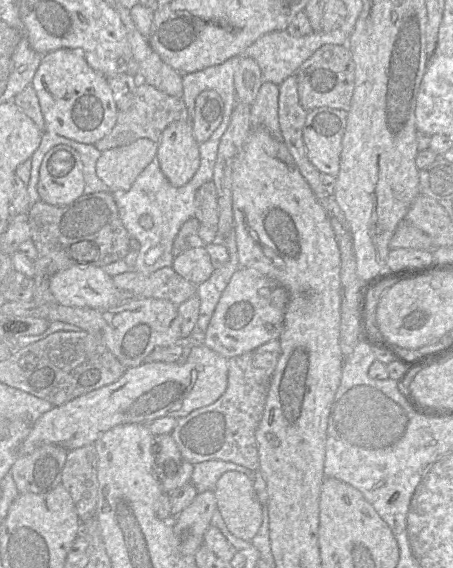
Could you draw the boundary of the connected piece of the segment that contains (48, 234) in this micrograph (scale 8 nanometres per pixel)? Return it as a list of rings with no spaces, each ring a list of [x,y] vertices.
[[[110,191],[83,194],[74,202],[54,206],[39,200],[28,211],[31,240],[37,249],[34,261],[33,300],[38,304],[57,303],[50,290],[53,275],[72,266],[103,267],[124,259],[129,248],[130,236],[118,213]]]

